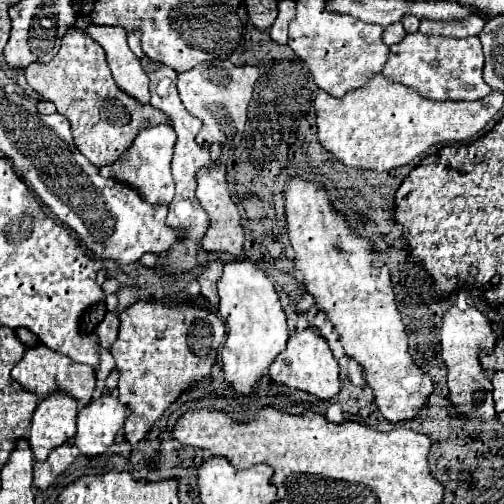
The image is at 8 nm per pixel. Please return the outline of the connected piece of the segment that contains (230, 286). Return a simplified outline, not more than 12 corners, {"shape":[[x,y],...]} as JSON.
{"shape":[[250,260],[218,282],[224,382],[250,396],[288,344],[280,298]]}

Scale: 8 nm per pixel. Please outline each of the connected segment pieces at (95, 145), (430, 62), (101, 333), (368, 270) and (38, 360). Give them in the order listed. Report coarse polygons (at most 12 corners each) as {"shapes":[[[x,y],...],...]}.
{"shapes":[[[64,34],[24,78],[70,120],[98,168],[120,160],[164,112],[116,86],[104,48]],[[406,34],[382,70],[430,100],[480,100],[478,36]],[[101,322],[96,328],[101,346],[112,346],[119,322]],[[286,184],[296,270],[362,366],[378,410],[416,418],[410,358],[380,252],[322,186]],[[28,348],[12,378],[38,398],[64,392],[88,406],[94,368]]]}

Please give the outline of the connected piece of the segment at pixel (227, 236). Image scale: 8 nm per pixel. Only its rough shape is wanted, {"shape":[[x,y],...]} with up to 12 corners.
{"shape":[[226,168],[198,172],[196,198],[210,218],[206,252],[238,258],[244,230]]}

